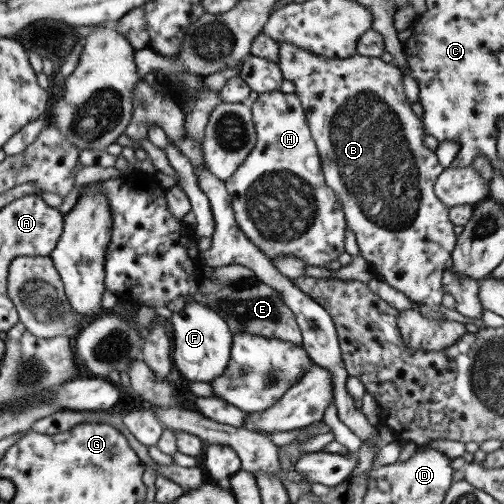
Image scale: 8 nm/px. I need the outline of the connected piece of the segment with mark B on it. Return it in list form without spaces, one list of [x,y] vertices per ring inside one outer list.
[[[287,42],[280,44],[279,55],[278,64],[282,72],[282,78],[283,80],[291,81],[295,86],[294,94],[298,96],[301,102],[311,136],[316,142],[318,153],[323,161],[322,168],[326,184],[332,188],[338,197],[345,219],[347,220],[347,228],[355,232],[361,256],[371,264],[372,269],[382,281],[392,286],[392,288],[403,292],[408,300],[417,304],[416,310],[422,316],[426,316],[430,320],[439,320],[439,322],[442,322],[445,318],[440,312],[440,305],[442,296],[446,292],[442,277],[444,271],[449,268],[448,261],[451,260],[457,236],[454,233],[454,224],[450,222],[448,207],[439,200],[433,189],[436,179],[443,171],[442,165],[440,165],[436,153],[424,146],[425,131],[423,122],[414,114],[411,108],[412,102],[408,101],[408,97],[406,97],[401,70],[393,62],[386,63],[380,57],[356,54],[343,59],[328,58],[312,54],[309,50],[298,48],[295,44],[288,44]]]

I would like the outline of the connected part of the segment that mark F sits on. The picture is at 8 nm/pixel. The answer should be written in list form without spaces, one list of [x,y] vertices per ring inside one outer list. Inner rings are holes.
[[[194,301],[186,303],[184,309],[178,313],[174,312],[166,324],[173,346],[171,360],[181,372],[182,378],[210,383],[224,374],[230,362],[234,334],[218,312]]]

